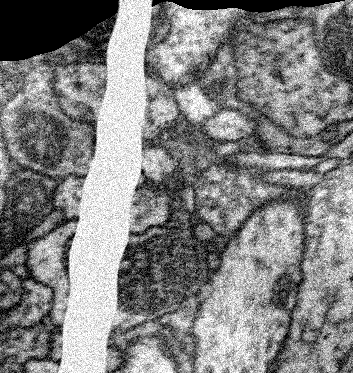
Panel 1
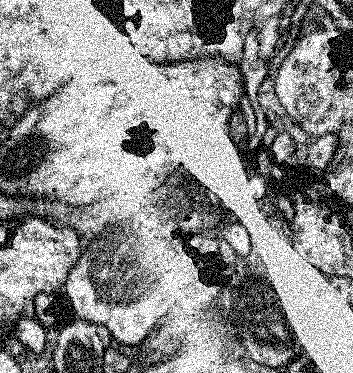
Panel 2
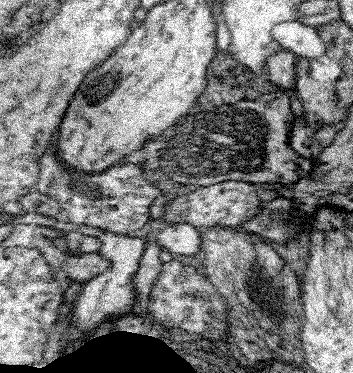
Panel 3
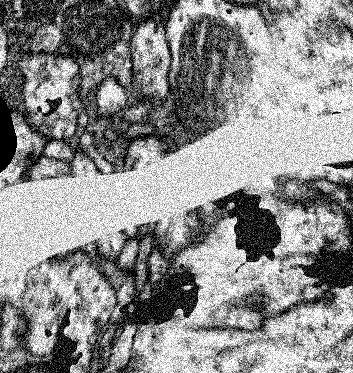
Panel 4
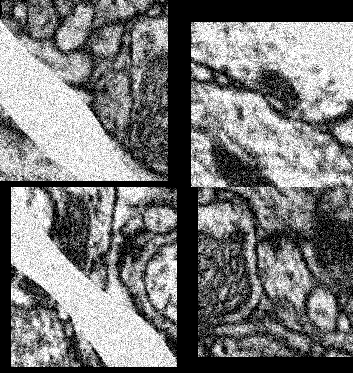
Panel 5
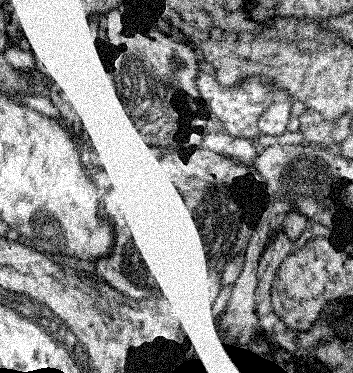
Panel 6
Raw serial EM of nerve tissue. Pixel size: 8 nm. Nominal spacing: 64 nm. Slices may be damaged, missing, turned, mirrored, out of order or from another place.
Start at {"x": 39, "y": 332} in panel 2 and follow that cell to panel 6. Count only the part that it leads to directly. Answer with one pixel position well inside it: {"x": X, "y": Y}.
{"x": 21, "y": 57}

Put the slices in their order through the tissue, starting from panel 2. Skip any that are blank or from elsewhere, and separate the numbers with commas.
2, 4, 1, 3, 5, 6

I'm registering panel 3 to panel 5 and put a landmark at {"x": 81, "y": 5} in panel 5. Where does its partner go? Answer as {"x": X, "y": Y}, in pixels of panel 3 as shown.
{"x": 315, "y": 42}

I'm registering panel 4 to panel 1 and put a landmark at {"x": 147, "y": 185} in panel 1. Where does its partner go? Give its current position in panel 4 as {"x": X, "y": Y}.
{"x": 128, "y": 83}

